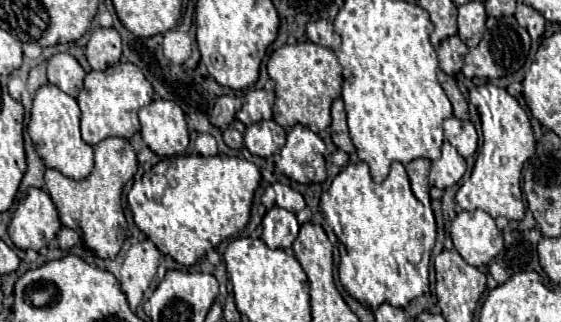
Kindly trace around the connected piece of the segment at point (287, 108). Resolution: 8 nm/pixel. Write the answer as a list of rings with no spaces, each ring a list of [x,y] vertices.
[[[310,41],[288,43],[276,49],[268,63],[268,75],[276,83],[274,121],[286,131],[294,125],[306,125],[320,133],[330,125],[332,101],[342,93],[342,67],[332,49],[320,47]]]

